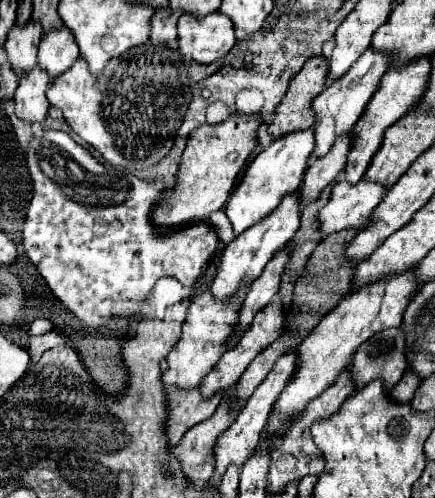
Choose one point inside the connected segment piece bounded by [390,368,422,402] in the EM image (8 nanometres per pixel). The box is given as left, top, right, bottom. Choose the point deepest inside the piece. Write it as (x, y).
(405, 389)

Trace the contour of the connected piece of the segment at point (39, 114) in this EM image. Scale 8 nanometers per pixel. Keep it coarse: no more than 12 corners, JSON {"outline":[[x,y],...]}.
{"outline":[[38,64],[20,76],[16,116],[44,122],[48,72]]}

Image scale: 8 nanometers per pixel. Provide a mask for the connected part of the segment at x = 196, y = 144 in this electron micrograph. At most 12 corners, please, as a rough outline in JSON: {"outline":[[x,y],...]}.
{"outline":[[230,114],[188,136],[154,224],[174,228],[226,204],[264,122]]}

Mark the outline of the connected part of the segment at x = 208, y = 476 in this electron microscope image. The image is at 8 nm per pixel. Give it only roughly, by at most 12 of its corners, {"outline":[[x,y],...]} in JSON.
{"outline":[[220,402],[172,450],[194,482],[212,480],[216,438],[238,408]]}

